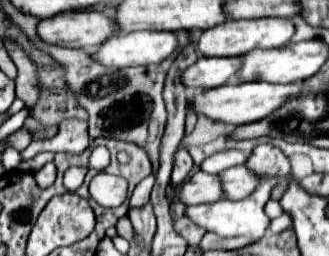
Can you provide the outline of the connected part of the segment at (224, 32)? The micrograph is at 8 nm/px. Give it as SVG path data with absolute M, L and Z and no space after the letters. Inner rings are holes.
M256 18L256 20L226 20L202 32L198 40L200 56L240 56L252 48L282 48L290 42L294 26L288 18Z

